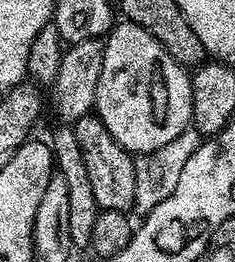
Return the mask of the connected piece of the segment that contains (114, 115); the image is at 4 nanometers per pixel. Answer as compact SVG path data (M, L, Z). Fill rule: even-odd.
M129 22L115 23L114 27L106 33L104 37L104 66L100 66L100 82L96 82L96 98L94 99L94 112L102 119L104 126L108 126L108 132L112 134L112 138L116 138L116 142L120 142L120 146L124 146L124 150L131 154L141 154L160 150L162 146L167 146L180 133L189 129L192 124L192 86L190 85L191 73L182 65L177 64L172 58L172 54L168 54L168 50L164 50L164 46L160 46L160 42L156 42L156 38L152 38L152 34L146 28L140 27L138 24Z

